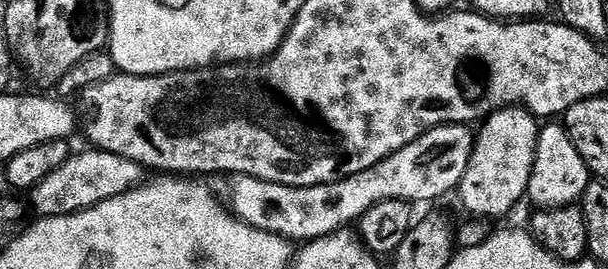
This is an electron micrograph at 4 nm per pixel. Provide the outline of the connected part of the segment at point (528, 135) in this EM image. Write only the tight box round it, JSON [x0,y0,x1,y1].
[460,107,541,217]

